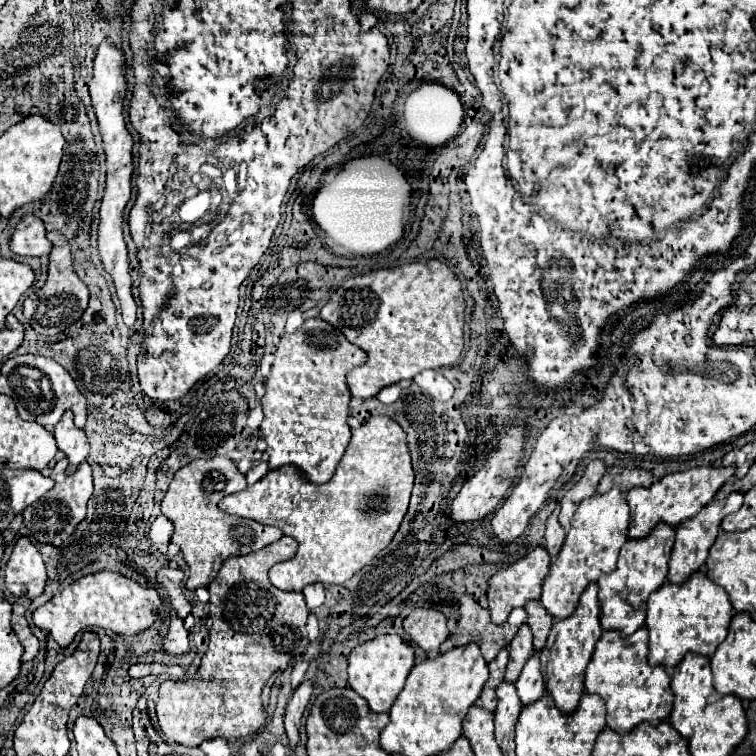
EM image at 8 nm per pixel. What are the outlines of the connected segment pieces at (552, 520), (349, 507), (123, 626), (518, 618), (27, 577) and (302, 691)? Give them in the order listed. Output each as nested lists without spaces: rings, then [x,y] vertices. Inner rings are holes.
[[[559,506],[553,510],[553,514],[547,520],[547,532],[545,532],[545,542],[543,542],[551,556],[557,556],[559,554],[559,550],[563,546],[563,540],[565,540],[565,530],[559,524],[557,516],[559,516]]]
[[[373,416],[357,430],[353,430],[351,444],[341,458],[335,476],[325,484],[313,484],[299,472],[297,466],[281,466],[277,470],[269,470],[265,478],[247,486],[237,494],[229,494],[219,502],[219,508],[227,514],[235,514],[241,518],[253,518],[261,524],[271,524],[283,528],[283,534],[293,536],[299,542],[297,554],[291,560],[279,562],[269,570],[269,580],[273,586],[281,590],[303,590],[307,584],[321,582],[325,586],[343,584],[353,574],[357,574],[365,564],[369,564],[381,550],[385,550],[399,524],[407,512],[411,490],[413,490],[413,468],[411,454],[407,448],[407,434],[403,428],[389,416]]]
[[[111,570],[93,572],[75,580],[65,590],[61,590],[59,596],[53,596],[33,612],[33,624],[41,630],[47,630],[59,646],[69,646],[79,630],[95,626],[113,630],[115,634],[137,634],[149,628],[155,618],[157,612],[149,592],[135,580]]]
[[[463,594],[459,598],[459,612],[461,618],[455,632],[451,634],[453,644],[463,646],[469,642],[477,642],[487,662],[491,662],[499,654],[499,650],[513,640],[521,622],[527,620],[525,608],[513,608],[505,624],[493,624],[489,610],[469,594]]]
[[[19,538],[5,566],[5,584],[13,596],[37,598],[45,590],[47,572],[41,552],[29,538]]]
[[[307,680],[303,684],[299,684],[287,704],[287,712],[285,712],[285,730],[289,736],[289,746],[293,748],[299,742],[299,726],[301,726],[301,716],[303,710],[311,698],[313,692],[313,680]]]

